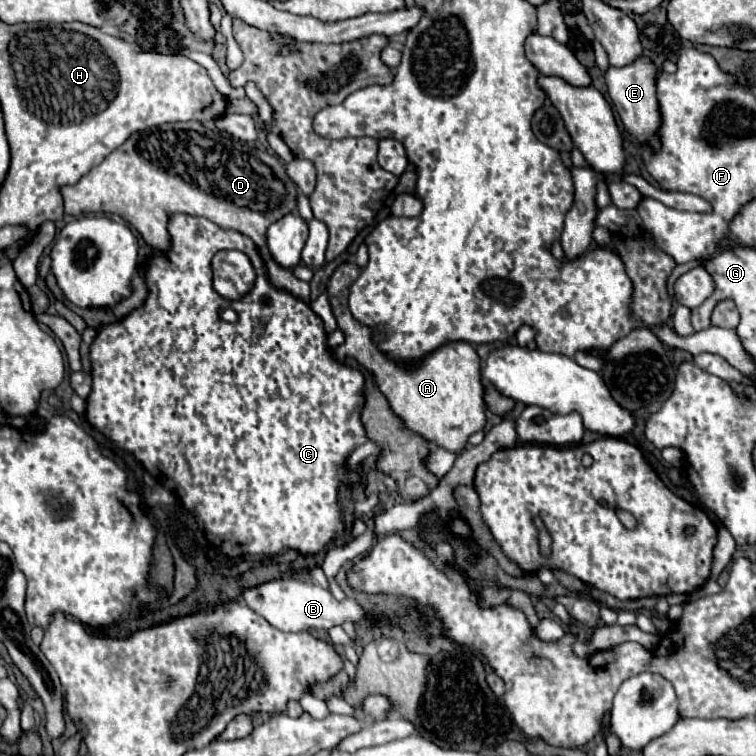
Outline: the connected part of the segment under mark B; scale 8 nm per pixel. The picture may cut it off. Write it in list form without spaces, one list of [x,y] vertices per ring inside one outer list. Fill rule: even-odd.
[[[281,578],[257,588],[249,588],[243,592],[245,604],[261,614],[271,626],[283,632],[305,632],[305,630],[329,630],[333,626],[343,626],[345,622],[355,628],[369,620],[367,608],[357,604],[353,598],[337,600],[327,588],[321,588],[313,582],[297,580],[297,578]]]

